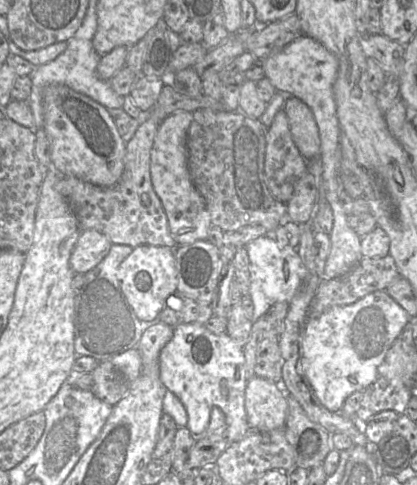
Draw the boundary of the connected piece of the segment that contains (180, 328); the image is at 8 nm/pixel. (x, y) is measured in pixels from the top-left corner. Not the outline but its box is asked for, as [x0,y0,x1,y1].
[159,323,250,443]

